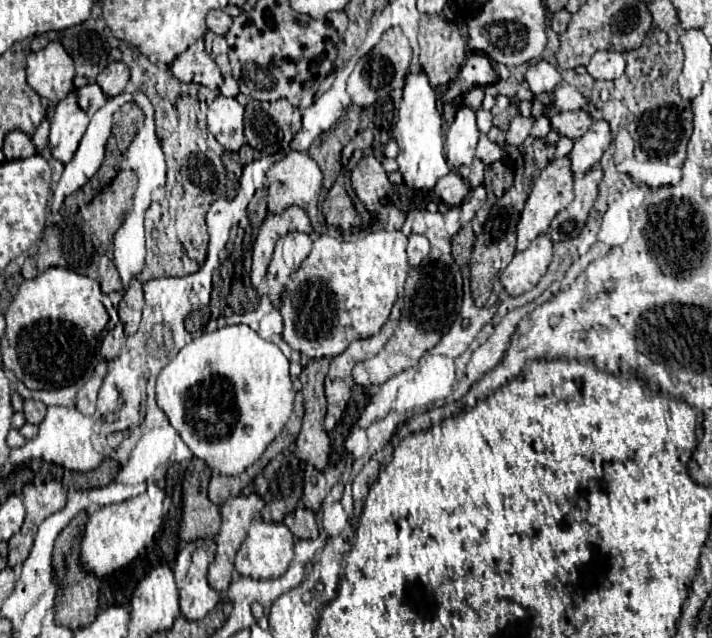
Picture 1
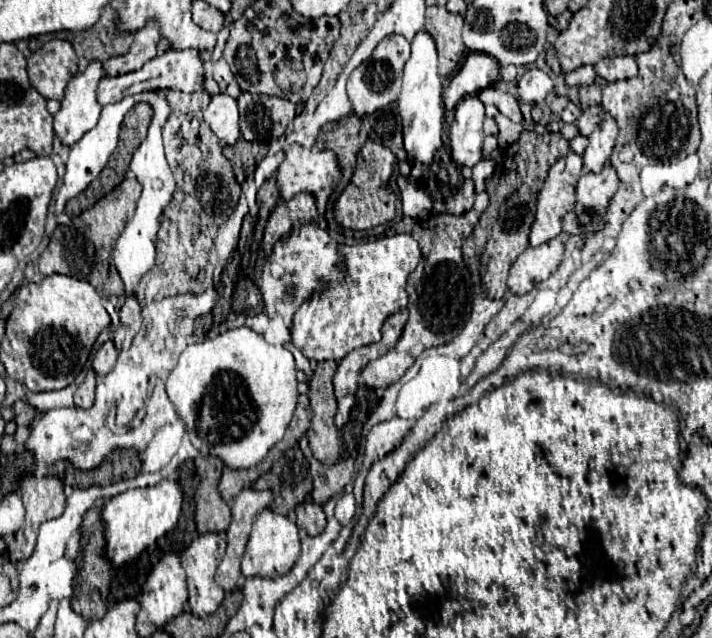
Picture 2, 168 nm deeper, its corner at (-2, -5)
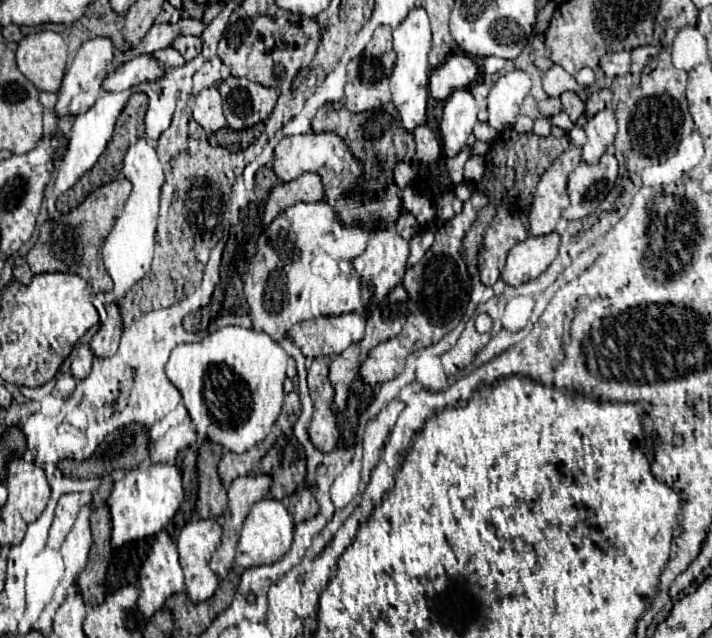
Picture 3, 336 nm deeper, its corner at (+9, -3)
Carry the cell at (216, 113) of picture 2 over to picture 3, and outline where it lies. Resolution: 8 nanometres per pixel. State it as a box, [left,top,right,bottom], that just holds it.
[193,87,227,135]

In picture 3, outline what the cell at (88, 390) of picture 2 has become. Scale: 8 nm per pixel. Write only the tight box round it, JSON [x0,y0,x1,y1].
[55,373,75,399]

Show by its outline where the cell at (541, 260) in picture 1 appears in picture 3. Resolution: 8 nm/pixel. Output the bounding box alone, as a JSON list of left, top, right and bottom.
[501,233,559,285]

